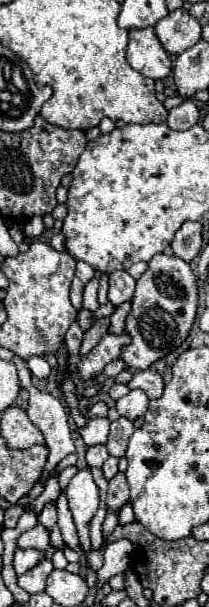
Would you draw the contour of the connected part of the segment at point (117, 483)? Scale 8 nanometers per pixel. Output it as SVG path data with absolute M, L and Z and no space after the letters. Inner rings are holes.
M118 473L114 479L110 479L110 487L108 487L108 497L106 497L106 505L108 511L120 511L126 503L128 503L128 481L124 477L124 473Z

